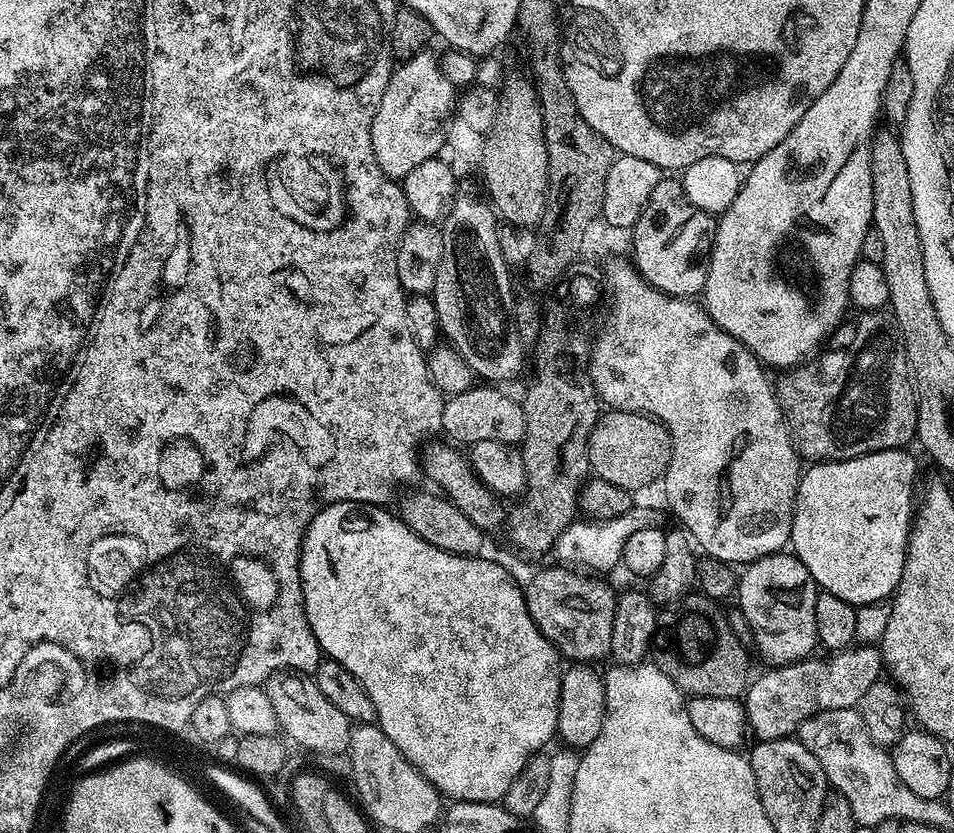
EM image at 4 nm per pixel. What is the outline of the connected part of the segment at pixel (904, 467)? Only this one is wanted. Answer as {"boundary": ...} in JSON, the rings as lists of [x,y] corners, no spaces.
{"boundary":[[[891,448],[881,452],[871,452],[865,456],[855,456],[849,460],[829,460],[827,462],[816,462],[811,465],[812,468],[803,473],[800,477],[800,485],[796,491],[796,508],[792,512],[792,538],[790,541],[791,551],[804,563],[806,570],[816,580],[817,585],[823,591],[834,594],[853,606],[878,602],[879,600],[888,600],[893,595],[902,578],[902,570],[906,562],[908,553],[908,536],[912,532],[914,523],[914,504],[912,508],[912,499],[916,496],[916,460],[904,448]]]}

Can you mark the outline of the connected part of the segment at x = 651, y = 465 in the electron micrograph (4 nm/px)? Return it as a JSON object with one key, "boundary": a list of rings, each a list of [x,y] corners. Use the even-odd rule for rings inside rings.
{"boundary":[[[607,409],[591,430],[587,454],[590,457],[590,470],[597,479],[638,492],[663,477],[672,460],[672,438],[664,424],[651,416],[641,412]]]}

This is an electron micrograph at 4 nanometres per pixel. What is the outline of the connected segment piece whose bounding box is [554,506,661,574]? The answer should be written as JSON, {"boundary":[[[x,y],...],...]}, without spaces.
{"boundary":[[[633,506],[626,514],[609,520],[594,520],[580,518],[568,525],[568,528],[556,539],[554,553],[561,565],[584,574],[604,574],[615,564],[619,565],[624,559],[626,538],[634,534],[634,530],[654,528],[661,523],[660,516],[652,508]]]}

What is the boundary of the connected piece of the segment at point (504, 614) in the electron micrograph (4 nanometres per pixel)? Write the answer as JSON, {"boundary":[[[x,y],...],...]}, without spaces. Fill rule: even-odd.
{"boundary":[[[347,500],[346,502],[338,502],[337,504],[328,504],[310,522],[310,526],[304,535],[304,544],[300,548],[302,594],[304,595],[306,618],[310,622],[310,630],[318,642],[321,653],[323,653],[327,659],[338,662],[342,666],[346,666],[346,670],[350,670],[350,674],[354,674],[354,678],[358,678],[362,690],[366,690],[366,694],[370,694],[370,702],[374,702],[376,724],[384,731],[386,738],[390,738],[390,742],[394,742],[394,746],[398,746],[400,753],[434,785],[437,792],[443,794],[445,797],[453,796],[451,799],[456,802],[465,800],[466,802],[478,802],[479,804],[489,805],[503,801],[506,790],[510,790],[510,782],[514,782],[514,778],[518,778],[522,766],[526,766],[526,762],[529,758],[545,747],[544,743],[546,743],[548,739],[553,739],[553,737],[556,736],[558,698],[560,697],[560,677],[562,675],[562,657],[560,653],[556,651],[556,647],[554,647],[553,644],[540,633],[538,626],[534,622],[534,618],[530,618],[528,607],[524,601],[524,588],[521,587],[521,585],[516,585],[515,578],[512,577],[502,565],[495,564],[492,560],[484,560],[485,557],[483,555],[455,556],[446,550],[438,550],[438,546],[430,546],[430,542],[426,542],[418,534],[414,534],[414,530],[410,530],[410,526],[405,524],[403,519],[401,519],[397,513],[395,516],[394,513],[388,511],[392,510],[379,504],[359,504],[353,500]]]}

